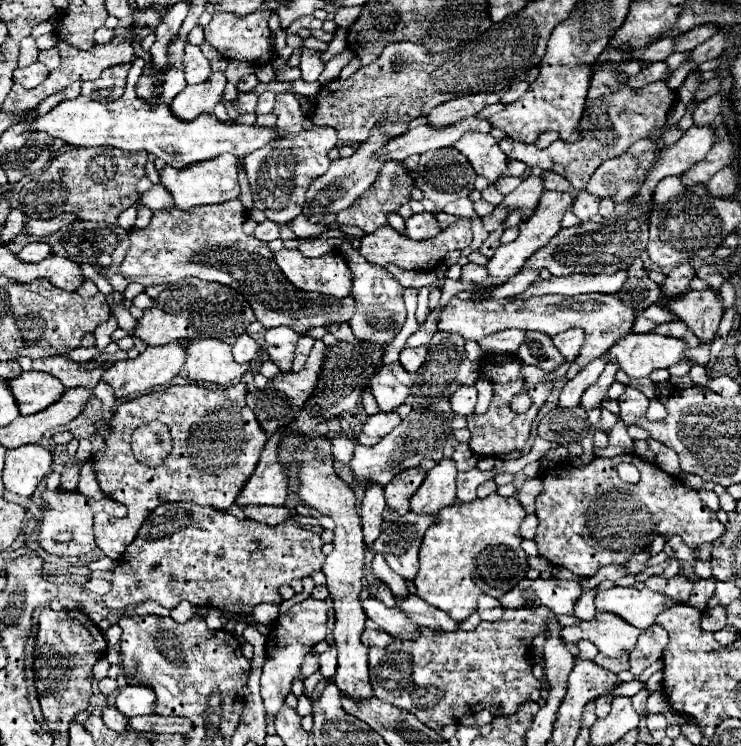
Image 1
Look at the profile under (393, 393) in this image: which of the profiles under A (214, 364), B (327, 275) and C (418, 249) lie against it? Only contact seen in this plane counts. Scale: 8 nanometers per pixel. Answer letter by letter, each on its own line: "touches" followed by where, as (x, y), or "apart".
A: apart
B: apart
C: apart

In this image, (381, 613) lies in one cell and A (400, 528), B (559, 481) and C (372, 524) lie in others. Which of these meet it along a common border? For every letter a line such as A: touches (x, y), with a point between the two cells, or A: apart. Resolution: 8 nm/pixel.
A: apart
B: apart
C: apart

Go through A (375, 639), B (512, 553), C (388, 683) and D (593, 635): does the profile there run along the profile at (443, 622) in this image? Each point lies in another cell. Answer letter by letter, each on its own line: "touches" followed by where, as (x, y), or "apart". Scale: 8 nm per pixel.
A: apart
B: touches (437, 607)
C: touches (439, 630)
D: apart

